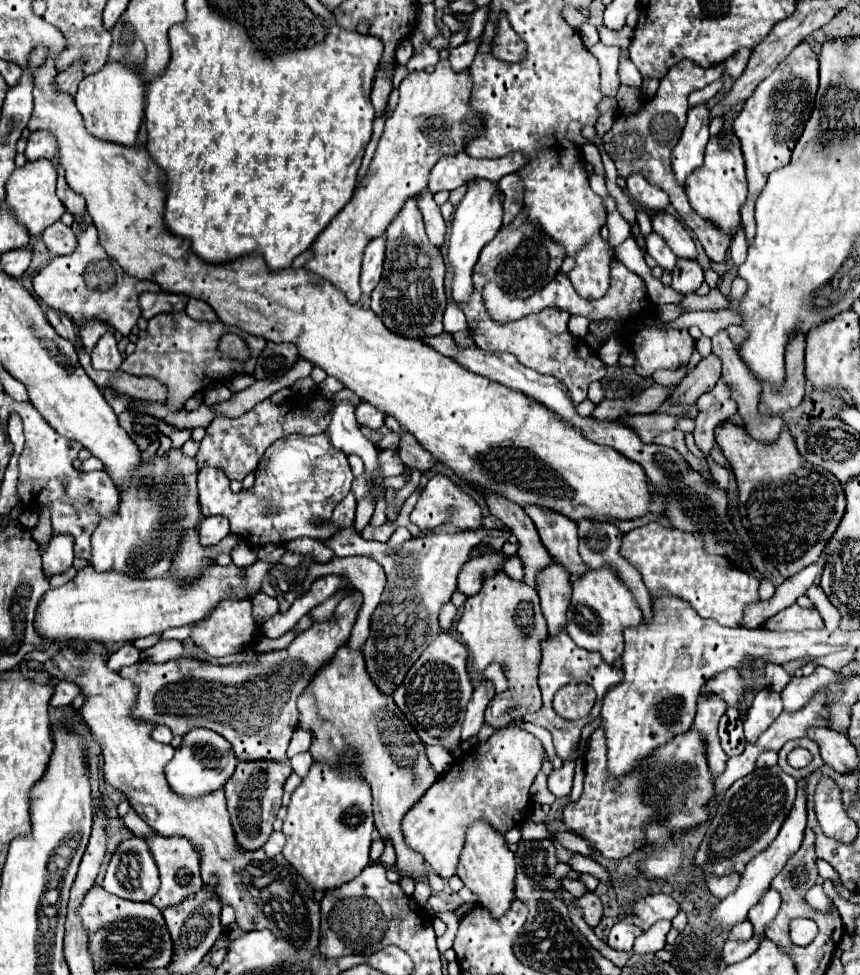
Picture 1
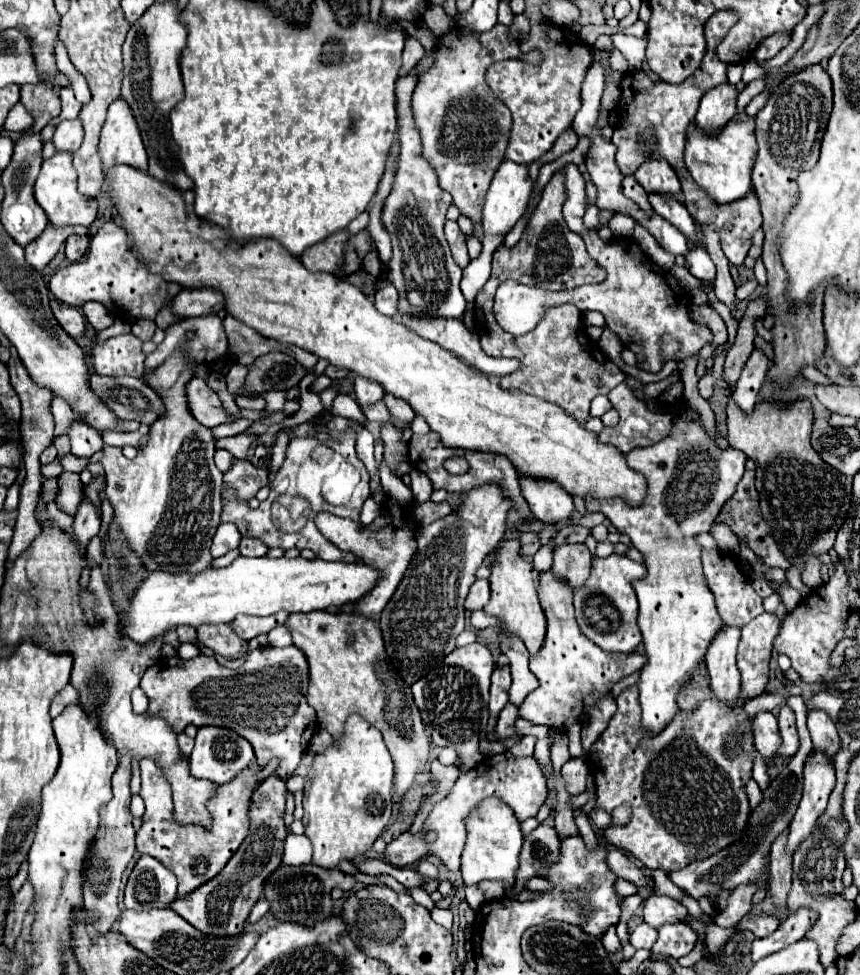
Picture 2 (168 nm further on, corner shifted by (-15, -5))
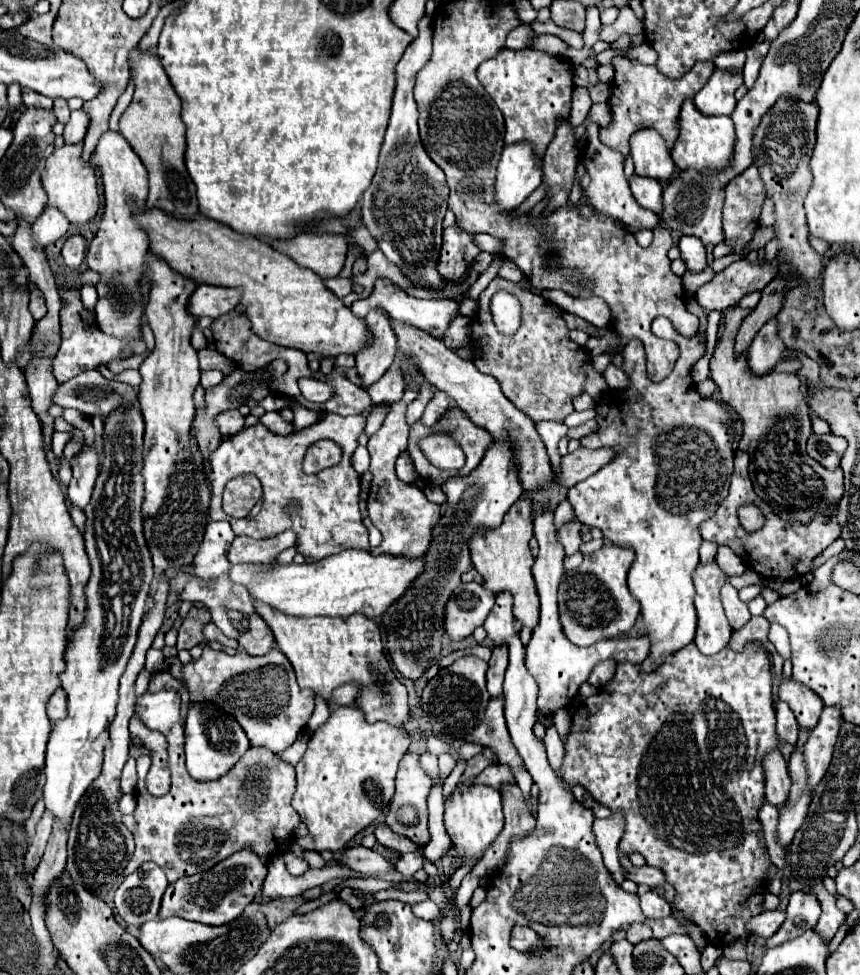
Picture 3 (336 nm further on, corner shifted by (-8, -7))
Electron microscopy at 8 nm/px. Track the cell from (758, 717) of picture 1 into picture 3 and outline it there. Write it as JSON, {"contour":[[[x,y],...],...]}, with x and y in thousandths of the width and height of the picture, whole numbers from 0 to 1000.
{"contour":[[[905,720],[902,722],[902,751],[907,755],[907,759],[926,763],[928,759],[928,741],[923,736],[923,730],[916,726],[916,722]]]}

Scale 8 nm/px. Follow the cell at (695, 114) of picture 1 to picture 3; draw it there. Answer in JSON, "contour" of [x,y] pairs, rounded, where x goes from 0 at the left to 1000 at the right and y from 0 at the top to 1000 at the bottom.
{"contour":[[[830,72],[819,90],[807,98],[809,111],[823,119],[849,117],[856,109],[853,94],[865,86],[860,72]]]}

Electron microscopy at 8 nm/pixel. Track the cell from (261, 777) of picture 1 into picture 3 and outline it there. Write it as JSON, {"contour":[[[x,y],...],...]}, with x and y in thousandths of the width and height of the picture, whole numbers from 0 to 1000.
{"contour":[[[274,874],[267,880],[258,882],[256,886],[247,888],[242,894],[228,896],[228,898],[214,898],[198,907],[188,919],[186,929],[186,942],[207,939],[214,944],[242,948],[242,950],[258,950],[270,946],[274,939],[281,937],[281,933],[295,925],[295,921],[302,917],[302,911],[307,907],[312,888],[305,886],[305,882],[288,874]]]}

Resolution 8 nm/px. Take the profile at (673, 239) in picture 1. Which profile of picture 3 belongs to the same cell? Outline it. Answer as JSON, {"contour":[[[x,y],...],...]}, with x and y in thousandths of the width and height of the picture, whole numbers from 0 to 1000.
{"contour":[[[749,181],[733,183],[733,195],[747,213],[770,217],[770,189],[765,185],[749,185]]]}

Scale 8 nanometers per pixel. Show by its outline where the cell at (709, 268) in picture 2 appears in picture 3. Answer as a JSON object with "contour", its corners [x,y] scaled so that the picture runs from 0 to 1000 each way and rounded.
{"contour":[[[793,242],[788,254],[791,254],[791,265],[795,267],[800,277],[814,279],[821,275],[821,256],[819,250],[814,250],[814,246],[809,246],[807,242]]]}

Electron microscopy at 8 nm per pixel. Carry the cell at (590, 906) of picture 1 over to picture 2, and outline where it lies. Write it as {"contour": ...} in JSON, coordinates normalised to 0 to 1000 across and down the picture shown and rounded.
{"contour":[[[708,950],[708,952],[703,954],[703,958],[699,960],[699,966],[701,966],[701,970],[703,970],[708,976],[715,976],[715,974],[722,972],[722,966],[720,966],[720,962],[717,962],[717,958],[715,958],[715,950]]]}

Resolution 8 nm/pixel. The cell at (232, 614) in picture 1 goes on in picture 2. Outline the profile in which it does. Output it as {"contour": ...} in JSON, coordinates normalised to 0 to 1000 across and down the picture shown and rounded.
{"contour":[[[269,640],[264,642],[231,642],[229,654],[238,665],[245,665],[250,671],[255,671],[262,677],[271,677],[280,671],[287,656],[283,656]]]}

